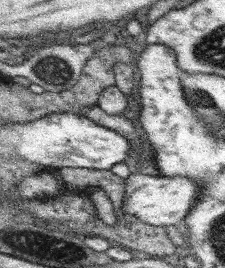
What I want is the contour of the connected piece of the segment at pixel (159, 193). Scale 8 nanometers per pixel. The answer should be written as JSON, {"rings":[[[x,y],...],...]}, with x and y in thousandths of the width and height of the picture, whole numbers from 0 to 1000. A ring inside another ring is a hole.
{"rings":[[[591,638],[564,668],[556,724],[547,772],[560,791],[693,847],[751,847],[836,813],[907,728],[907,701],[844,657],[671,657]]]}

